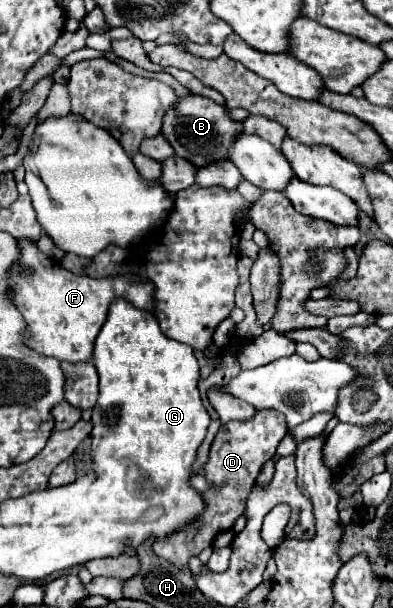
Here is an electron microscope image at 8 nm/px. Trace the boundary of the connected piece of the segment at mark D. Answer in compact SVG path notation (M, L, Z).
M258 410L250 422L222 424L212 442L208 462L204 464L204 478L212 484L212 488L208 488L202 494L206 504L204 514L190 522L188 526L172 532L172 536L156 540L154 552L160 558L168 558L172 564L182 568L188 564L192 556L198 556L204 548L212 546L214 538L220 532L232 530L234 522L244 514L244 502L248 500L248 494L254 488L254 480L260 474L262 464L276 454L276 448L280 440L286 436L286 432L288 426L284 414L276 410Z

